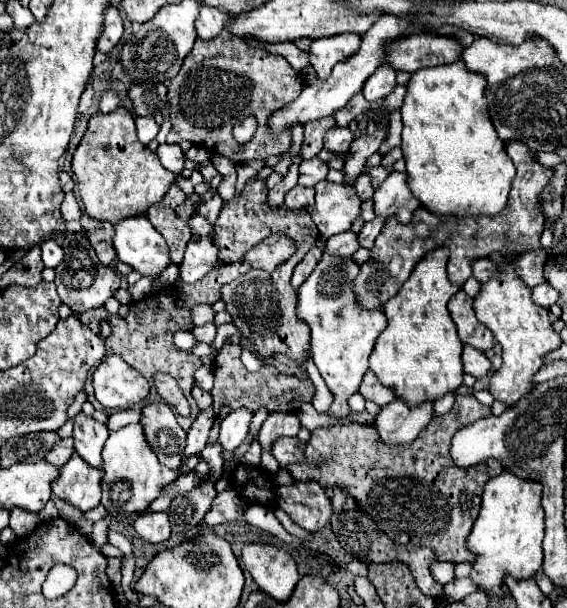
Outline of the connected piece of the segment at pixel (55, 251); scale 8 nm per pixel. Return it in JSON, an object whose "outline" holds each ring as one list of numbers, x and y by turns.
{"outline":[[43,241,41,243,41,257,45,267,57,267,63,259,63,251,55,241]]}

